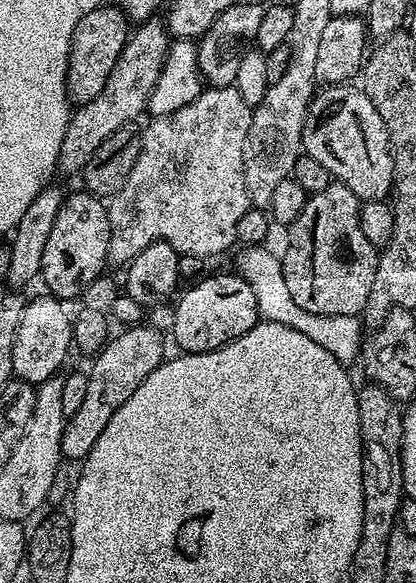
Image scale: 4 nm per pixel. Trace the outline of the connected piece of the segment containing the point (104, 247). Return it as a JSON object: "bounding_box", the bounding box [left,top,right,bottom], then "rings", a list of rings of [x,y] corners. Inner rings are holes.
{"bounding_box":[40,190,110,302],"rings":[[[79,190],[65,197],[52,222],[52,234],[48,234],[48,243],[44,246],[44,258],[42,259],[42,270],[40,280],[46,283],[45,291],[49,295],[58,297],[63,302],[81,297],[82,292],[93,280],[103,275],[107,267],[110,255],[110,214],[107,205],[92,192]]]}

